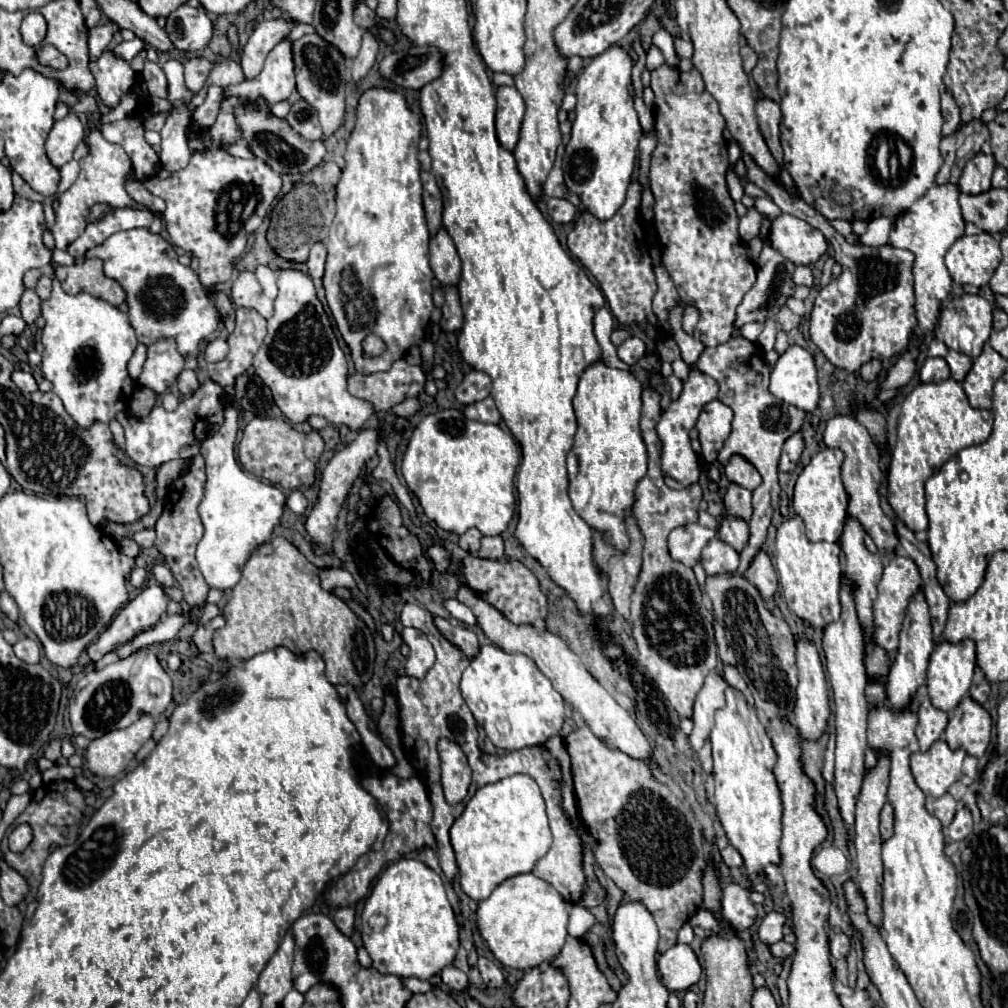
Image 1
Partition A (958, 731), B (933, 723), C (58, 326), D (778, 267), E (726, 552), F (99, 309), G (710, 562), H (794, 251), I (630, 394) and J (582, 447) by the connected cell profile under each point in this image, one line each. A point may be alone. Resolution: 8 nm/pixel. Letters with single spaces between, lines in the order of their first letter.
A
B
C F
D
E G
H
I J

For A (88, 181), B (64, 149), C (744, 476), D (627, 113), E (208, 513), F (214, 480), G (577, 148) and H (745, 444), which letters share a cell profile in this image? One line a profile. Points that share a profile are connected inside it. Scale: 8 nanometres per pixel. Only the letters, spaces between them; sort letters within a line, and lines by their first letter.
A
B
C
D G
E F
H

